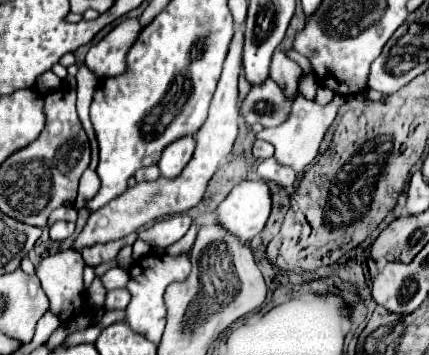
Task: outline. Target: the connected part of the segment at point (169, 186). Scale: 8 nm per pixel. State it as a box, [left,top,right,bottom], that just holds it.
[74,27,244,249]

